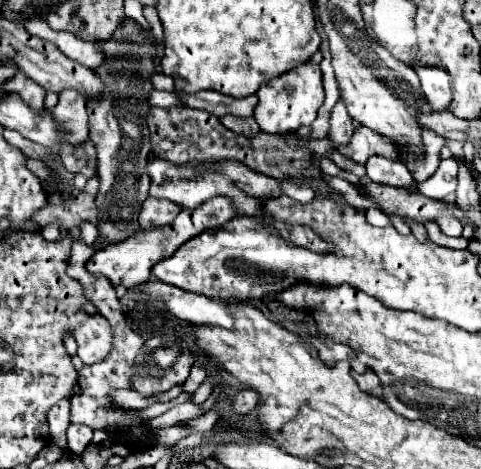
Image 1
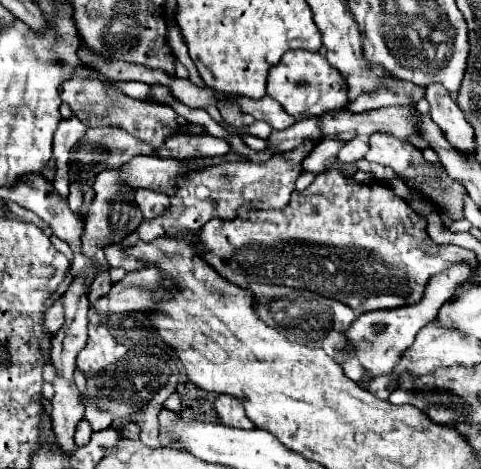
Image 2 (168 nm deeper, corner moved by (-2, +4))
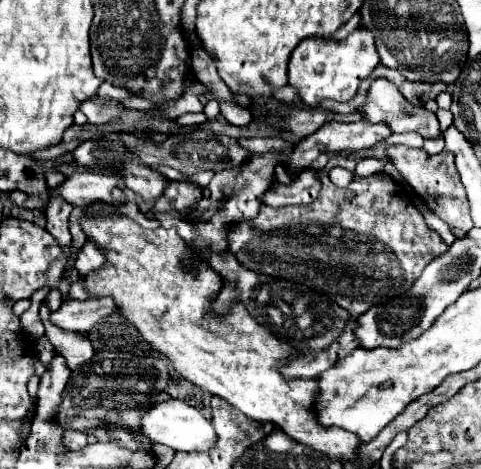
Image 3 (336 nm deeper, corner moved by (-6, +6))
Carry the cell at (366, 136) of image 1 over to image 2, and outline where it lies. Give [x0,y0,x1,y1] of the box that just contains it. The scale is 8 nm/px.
[366,134,464,220]

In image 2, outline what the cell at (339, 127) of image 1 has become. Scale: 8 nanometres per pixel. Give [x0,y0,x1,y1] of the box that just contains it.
[302,136,344,174]

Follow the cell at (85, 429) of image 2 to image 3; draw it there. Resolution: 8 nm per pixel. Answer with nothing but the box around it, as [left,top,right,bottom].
[64,430,88,450]

